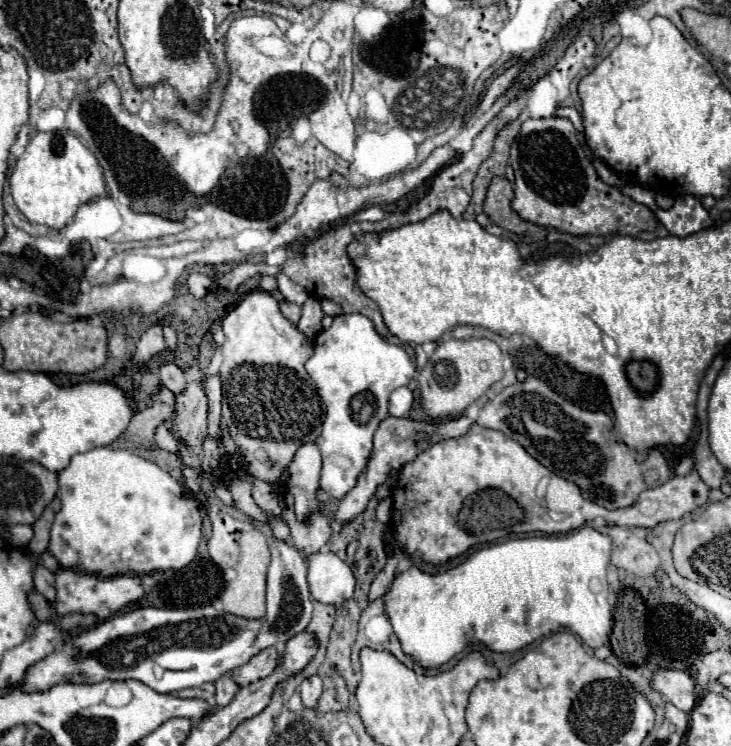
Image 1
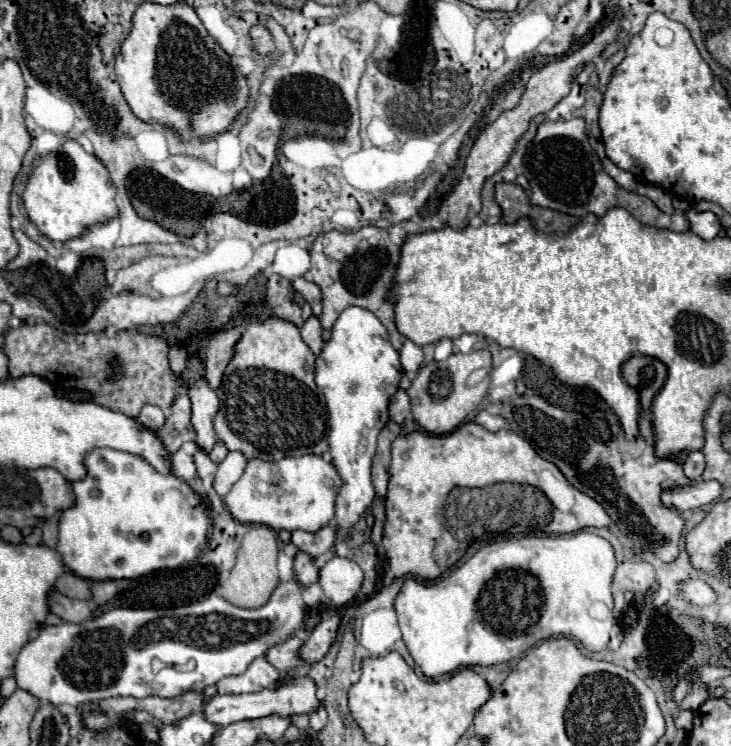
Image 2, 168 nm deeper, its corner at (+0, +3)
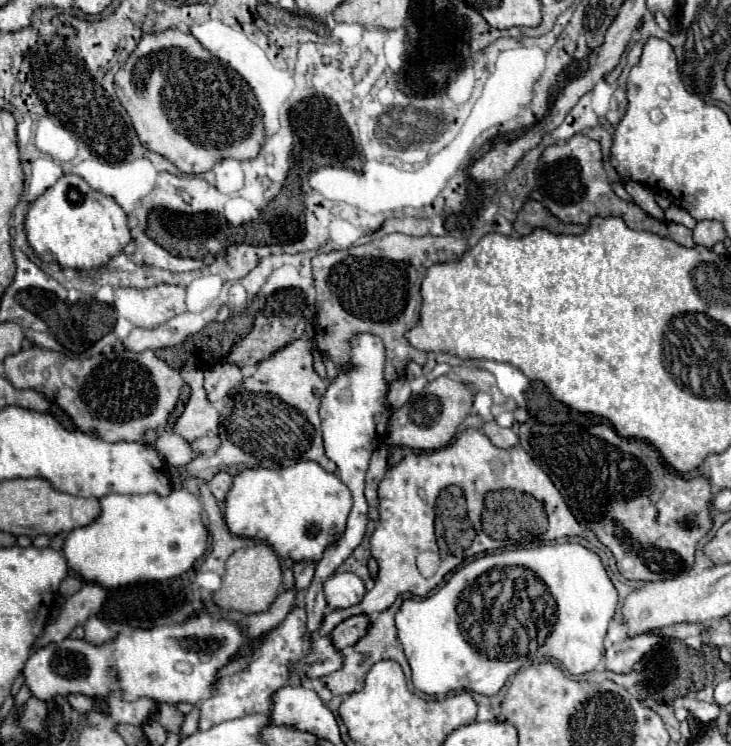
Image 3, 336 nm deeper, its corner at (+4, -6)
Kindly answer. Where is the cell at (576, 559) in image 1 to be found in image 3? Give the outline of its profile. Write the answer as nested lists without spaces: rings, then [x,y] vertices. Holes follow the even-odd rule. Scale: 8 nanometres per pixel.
[[[578,543],[560,545],[570,547],[540,545],[478,557],[454,571],[430,597],[404,601],[396,613],[396,629],[412,669],[414,687],[432,697],[448,695],[452,691],[474,691],[492,697],[504,687],[510,675],[530,663],[552,661],[562,665],[574,677],[596,669],[604,657],[604,637],[616,611],[616,589],[596,553]],[[462,595],[464,609],[458,607]]]

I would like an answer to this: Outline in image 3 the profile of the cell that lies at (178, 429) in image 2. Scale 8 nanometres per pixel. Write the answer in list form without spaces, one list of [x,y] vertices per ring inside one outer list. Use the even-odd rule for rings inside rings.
[[[185,365],[180,374],[191,389],[190,401],[184,413],[176,421],[176,431],[192,443],[192,447],[204,455],[214,455],[220,447],[218,437],[218,411],[214,409],[203,387],[203,371]]]

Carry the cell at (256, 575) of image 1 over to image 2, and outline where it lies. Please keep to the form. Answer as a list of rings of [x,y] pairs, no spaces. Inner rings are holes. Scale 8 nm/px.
[[[264,524],[252,526],[250,532],[246,532],[246,536],[242,538],[240,550],[236,552],[236,564],[230,570],[214,566],[218,574],[217,584],[222,582],[222,586],[218,590],[220,596],[238,608],[260,608],[260,606],[264,606],[272,594],[272,588],[276,586],[276,580],[278,580],[276,556],[278,556],[276,532]]]

